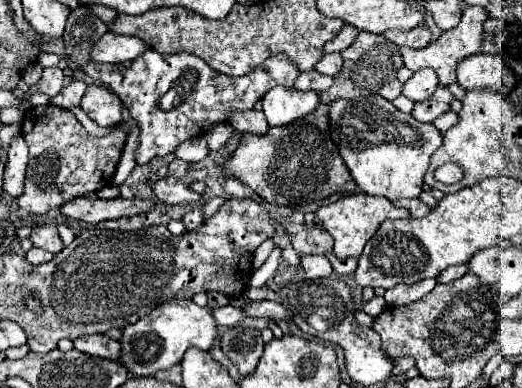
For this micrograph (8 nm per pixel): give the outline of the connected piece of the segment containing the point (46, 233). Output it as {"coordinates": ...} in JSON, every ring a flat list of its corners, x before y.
{"coordinates":[[44,223,44,225,36,225,32,229,32,243,44,251,50,251,52,255,58,255,64,245,62,245,62,239,58,235,58,229,54,223]]}

